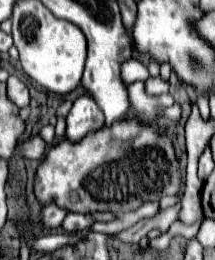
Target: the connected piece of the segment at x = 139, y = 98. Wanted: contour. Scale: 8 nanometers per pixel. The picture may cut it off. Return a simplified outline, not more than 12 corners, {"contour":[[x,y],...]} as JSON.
{"contour":[[136,81],[128,87],[134,109],[154,113],[158,107],[170,107],[172,95],[150,97],[144,83]]}

